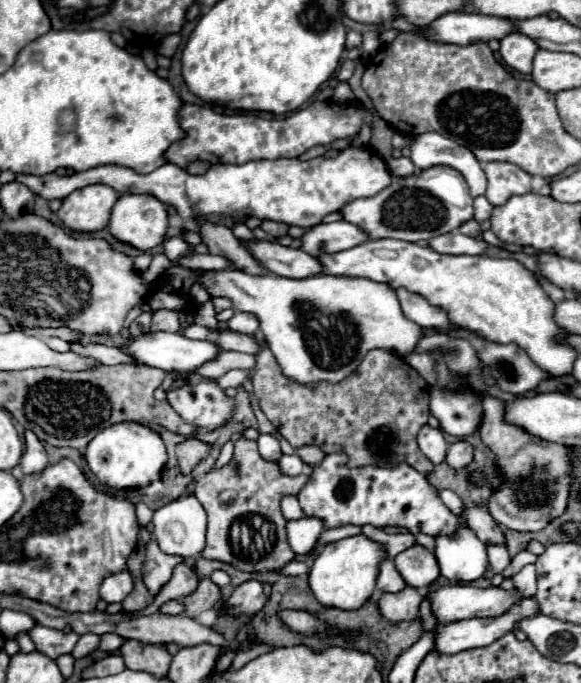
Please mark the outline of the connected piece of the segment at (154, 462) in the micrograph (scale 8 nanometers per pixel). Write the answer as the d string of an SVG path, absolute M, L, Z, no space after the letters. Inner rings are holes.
M120 422L98 432L86 446L84 458L96 478L112 488L142 488L154 480L160 480L162 468L168 460L162 438L148 426L136 422Z

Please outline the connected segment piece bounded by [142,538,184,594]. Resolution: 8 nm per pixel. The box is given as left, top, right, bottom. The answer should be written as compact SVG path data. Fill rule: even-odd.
M152 538L146 544L146 562L142 566L142 574L144 574L144 584L152 594L158 594L158 590L170 580L172 570L178 562L182 562L184 558L180 556L172 556L172 554L164 554L158 548L158 542Z

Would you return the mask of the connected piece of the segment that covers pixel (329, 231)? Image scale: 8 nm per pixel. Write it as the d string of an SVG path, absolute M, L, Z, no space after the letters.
M332 222L332 224L318 224L302 236L302 250L310 256L318 254L318 250L326 250L330 254L342 252L362 242L370 240L370 236L356 224L350 222Z

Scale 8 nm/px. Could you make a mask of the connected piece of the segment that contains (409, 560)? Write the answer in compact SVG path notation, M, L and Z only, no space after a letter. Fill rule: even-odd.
M414 544L414 546L406 548L404 552L400 552L394 558L394 564L396 564L396 570L400 572L400 576L404 578L404 582L414 588L430 586L430 582L434 582L440 576L434 554L420 544Z

